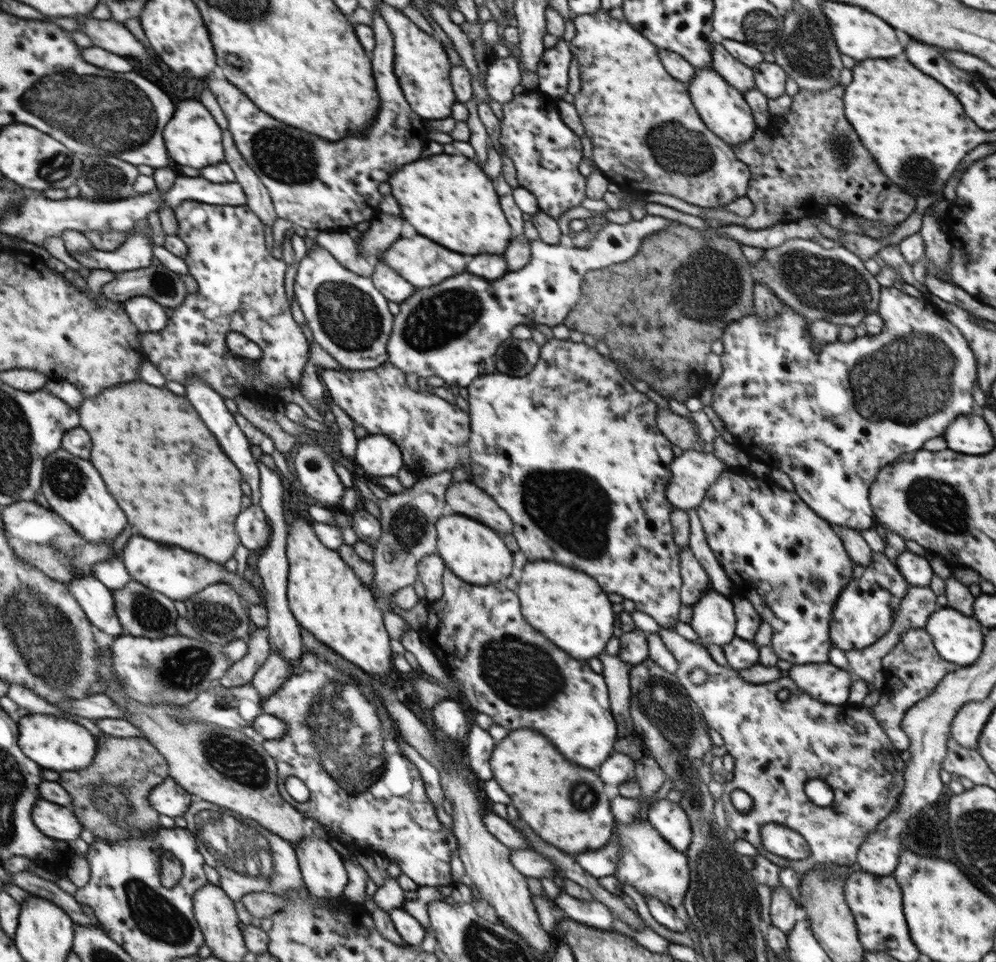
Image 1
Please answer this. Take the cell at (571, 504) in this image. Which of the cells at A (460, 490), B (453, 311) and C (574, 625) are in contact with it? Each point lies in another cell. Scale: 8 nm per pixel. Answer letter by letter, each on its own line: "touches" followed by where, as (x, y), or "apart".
A: touches (495, 501)
B: touches (479, 376)
C: touches (575, 569)

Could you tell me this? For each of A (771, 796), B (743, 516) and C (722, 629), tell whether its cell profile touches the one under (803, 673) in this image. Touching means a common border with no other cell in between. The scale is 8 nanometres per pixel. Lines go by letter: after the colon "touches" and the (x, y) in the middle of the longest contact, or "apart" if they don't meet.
A: touches (813, 696)
B: touches (810, 663)
C: apart

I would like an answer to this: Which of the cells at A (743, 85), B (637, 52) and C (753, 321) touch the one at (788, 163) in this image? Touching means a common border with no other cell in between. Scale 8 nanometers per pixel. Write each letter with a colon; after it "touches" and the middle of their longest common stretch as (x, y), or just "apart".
A: apart
B: touches (745, 164)
C: apart

